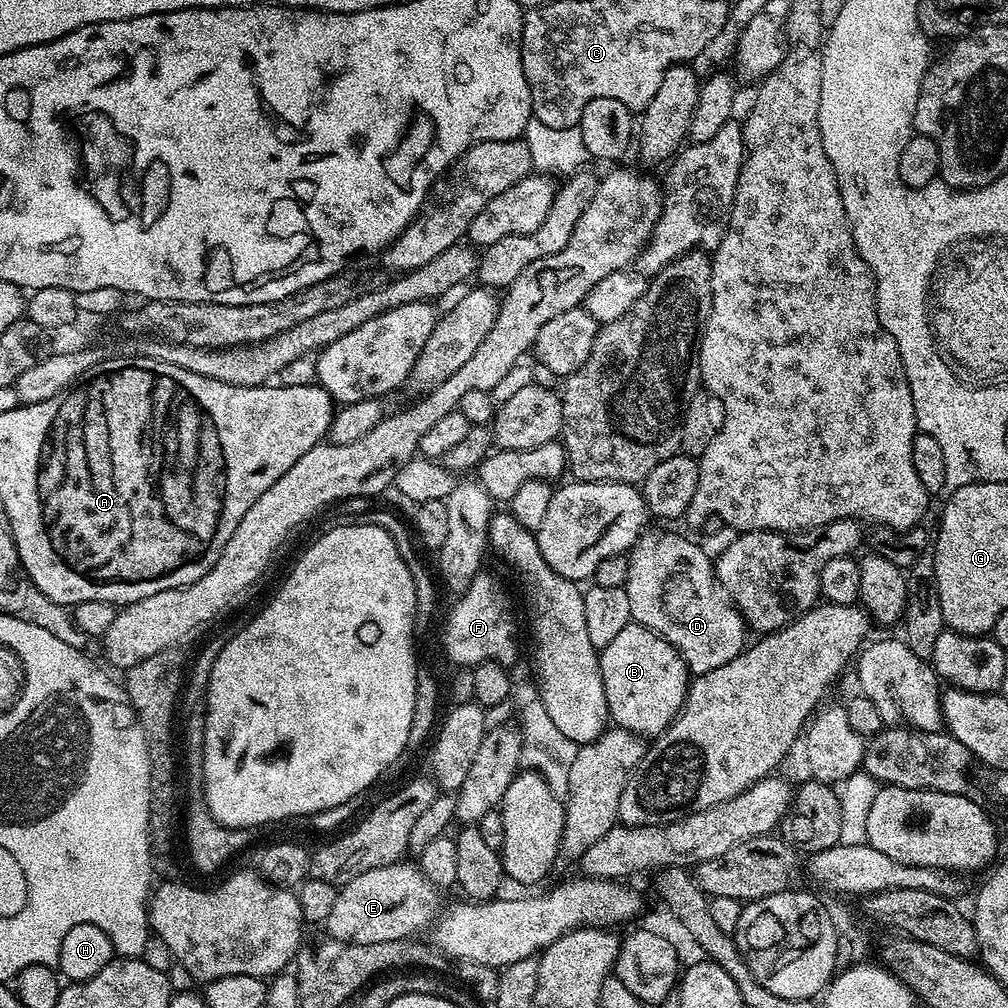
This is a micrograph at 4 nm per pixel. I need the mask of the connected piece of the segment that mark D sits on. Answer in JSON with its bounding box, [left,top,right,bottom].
[623,531,750,676]

